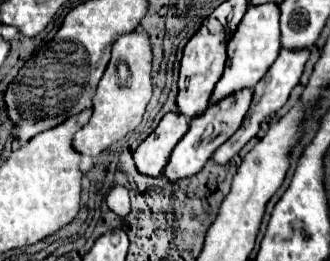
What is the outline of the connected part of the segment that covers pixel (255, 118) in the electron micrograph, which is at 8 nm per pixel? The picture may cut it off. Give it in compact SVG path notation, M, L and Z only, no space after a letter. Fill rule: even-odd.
M280 50L276 62L270 66L270 70L266 72L266 76L252 88L252 94L254 94L254 96L252 96L252 104L250 104L248 114L244 116L242 126L236 130L236 134L232 134L232 136L214 152L212 158L214 158L216 164L228 164L228 162L256 136L256 132L258 132L258 128L260 128L260 122L262 122L266 116L274 114L276 110L280 110L280 108L286 104L286 100L288 100L292 88L300 82L300 76L302 76L302 70L304 70L304 64L306 64L308 56L310 56L308 50L298 50L298 54L294 54L294 50Z

